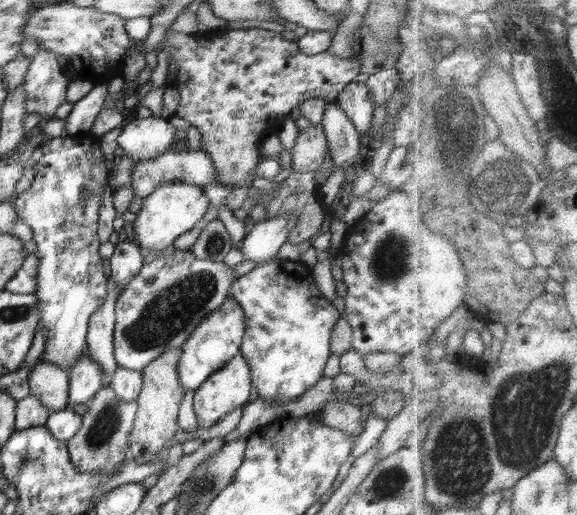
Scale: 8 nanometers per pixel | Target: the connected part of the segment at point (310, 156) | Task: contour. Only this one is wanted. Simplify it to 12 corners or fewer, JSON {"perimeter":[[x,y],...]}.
{"perimeter":[[320,124],[300,130],[293,173],[317,171],[328,152]]}

